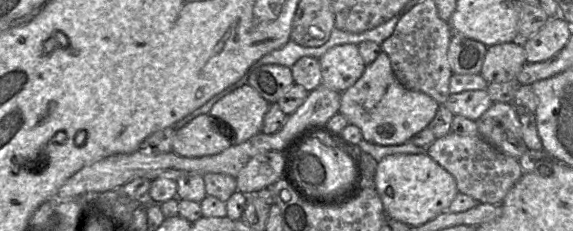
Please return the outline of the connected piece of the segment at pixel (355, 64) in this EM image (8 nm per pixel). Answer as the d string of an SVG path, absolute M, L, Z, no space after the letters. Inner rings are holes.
M353 43L333 46L318 60L322 85L340 93L354 85L366 67L357 45Z

